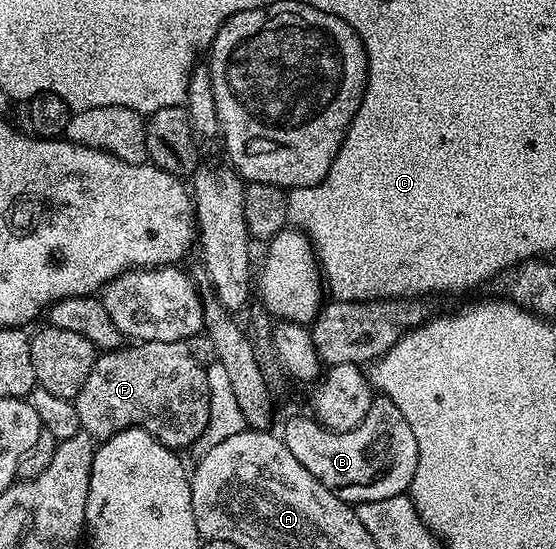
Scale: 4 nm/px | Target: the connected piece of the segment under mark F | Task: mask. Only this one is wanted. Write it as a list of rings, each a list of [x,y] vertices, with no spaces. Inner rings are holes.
[[[145,340],[96,355],[93,370],[74,399],[82,431],[102,442],[126,428],[144,428],[167,448],[190,449],[210,420],[207,369],[199,365],[191,346],[182,340]]]

